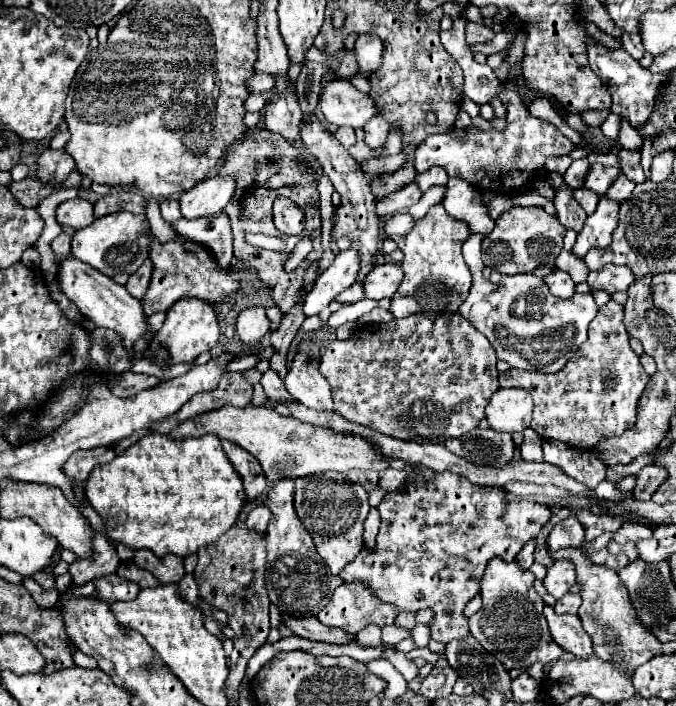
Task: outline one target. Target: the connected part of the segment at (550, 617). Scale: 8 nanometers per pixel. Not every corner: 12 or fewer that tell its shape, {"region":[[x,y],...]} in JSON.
{"region":[[543,609],[553,640],[579,659],[594,652],[577,615]]}

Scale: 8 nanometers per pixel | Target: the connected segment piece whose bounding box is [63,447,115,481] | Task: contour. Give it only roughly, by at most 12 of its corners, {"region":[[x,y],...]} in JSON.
{"region":[[113,447],[75,451],[63,465],[69,479],[85,481],[95,465],[115,457]]}

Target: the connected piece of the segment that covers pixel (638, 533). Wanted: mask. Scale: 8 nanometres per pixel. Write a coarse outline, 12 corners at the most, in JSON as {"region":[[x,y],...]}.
{"region":[[625,521],[614,533],[620,545],[653,537],[653,527]]}

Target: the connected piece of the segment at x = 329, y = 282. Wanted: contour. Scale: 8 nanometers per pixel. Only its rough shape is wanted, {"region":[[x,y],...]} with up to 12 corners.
{"region":[[357,243],[339,251],[303,303],[305,317],[321,313],[357,281]]}

